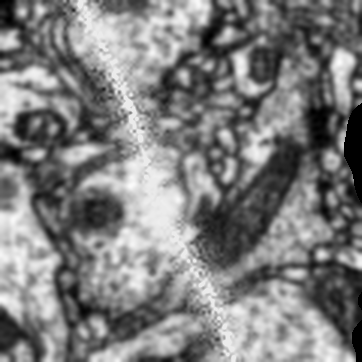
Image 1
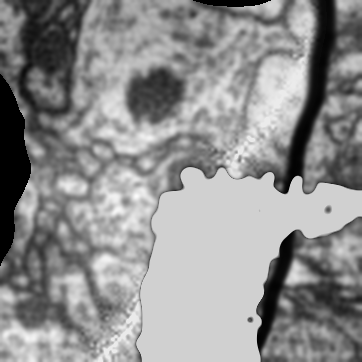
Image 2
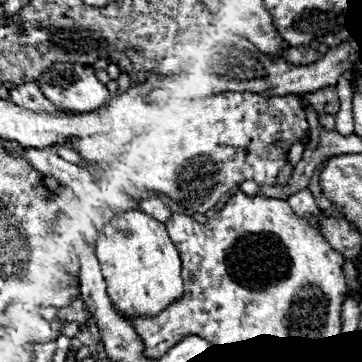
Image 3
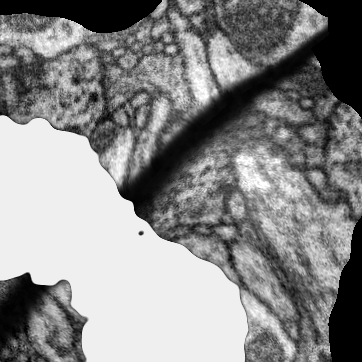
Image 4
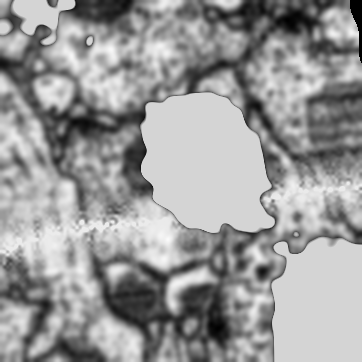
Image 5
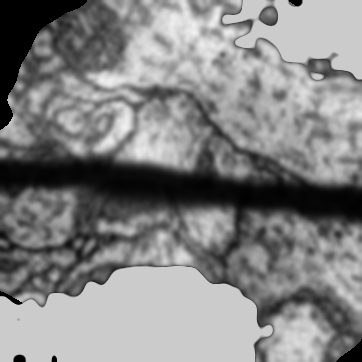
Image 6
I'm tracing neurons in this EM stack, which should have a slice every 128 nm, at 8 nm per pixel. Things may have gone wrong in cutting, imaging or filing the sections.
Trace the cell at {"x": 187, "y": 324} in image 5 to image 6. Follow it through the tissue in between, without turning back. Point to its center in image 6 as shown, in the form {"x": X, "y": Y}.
{"x": 67, "y": 119}

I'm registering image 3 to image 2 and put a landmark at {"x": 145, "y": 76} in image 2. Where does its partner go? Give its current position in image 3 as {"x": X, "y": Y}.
{"x": 268, "y": 277}

